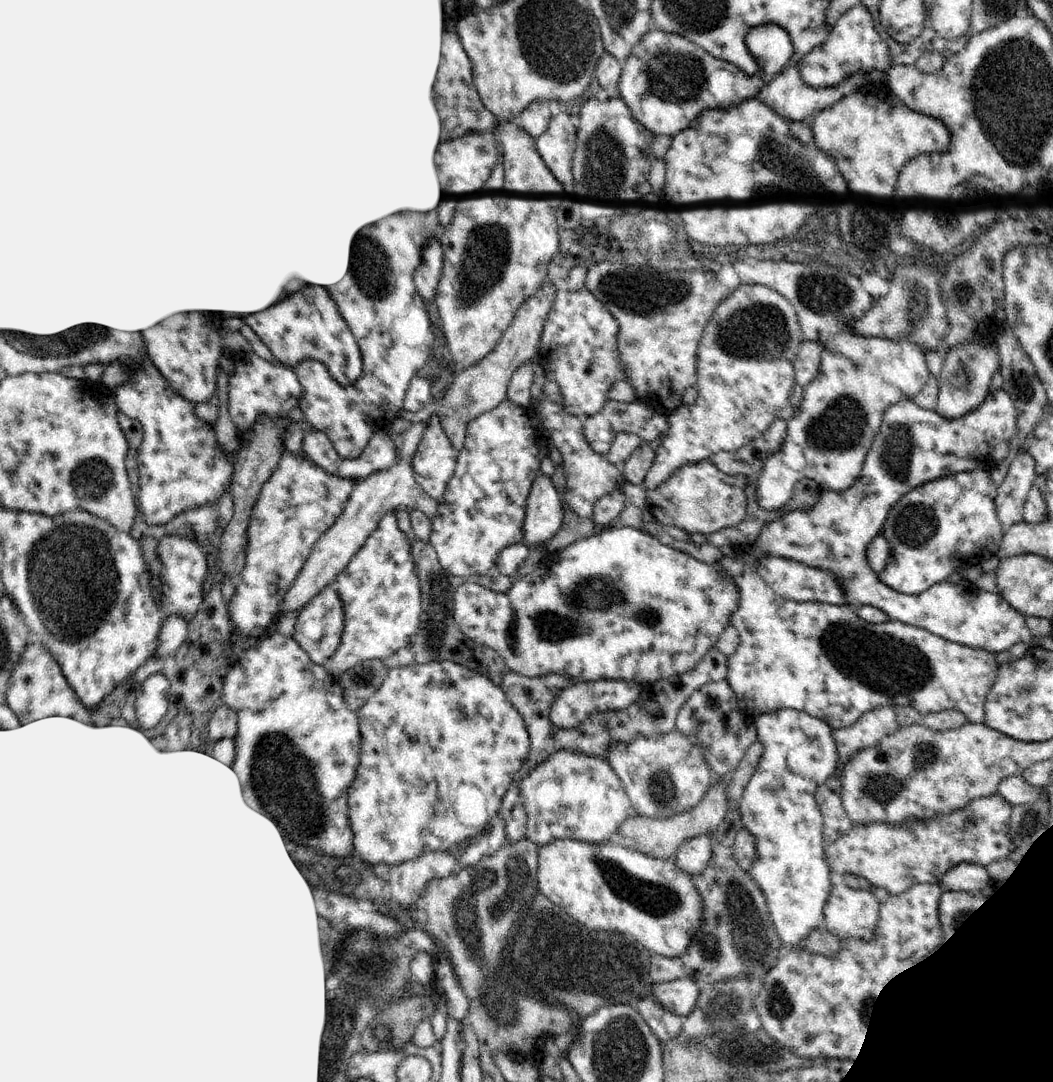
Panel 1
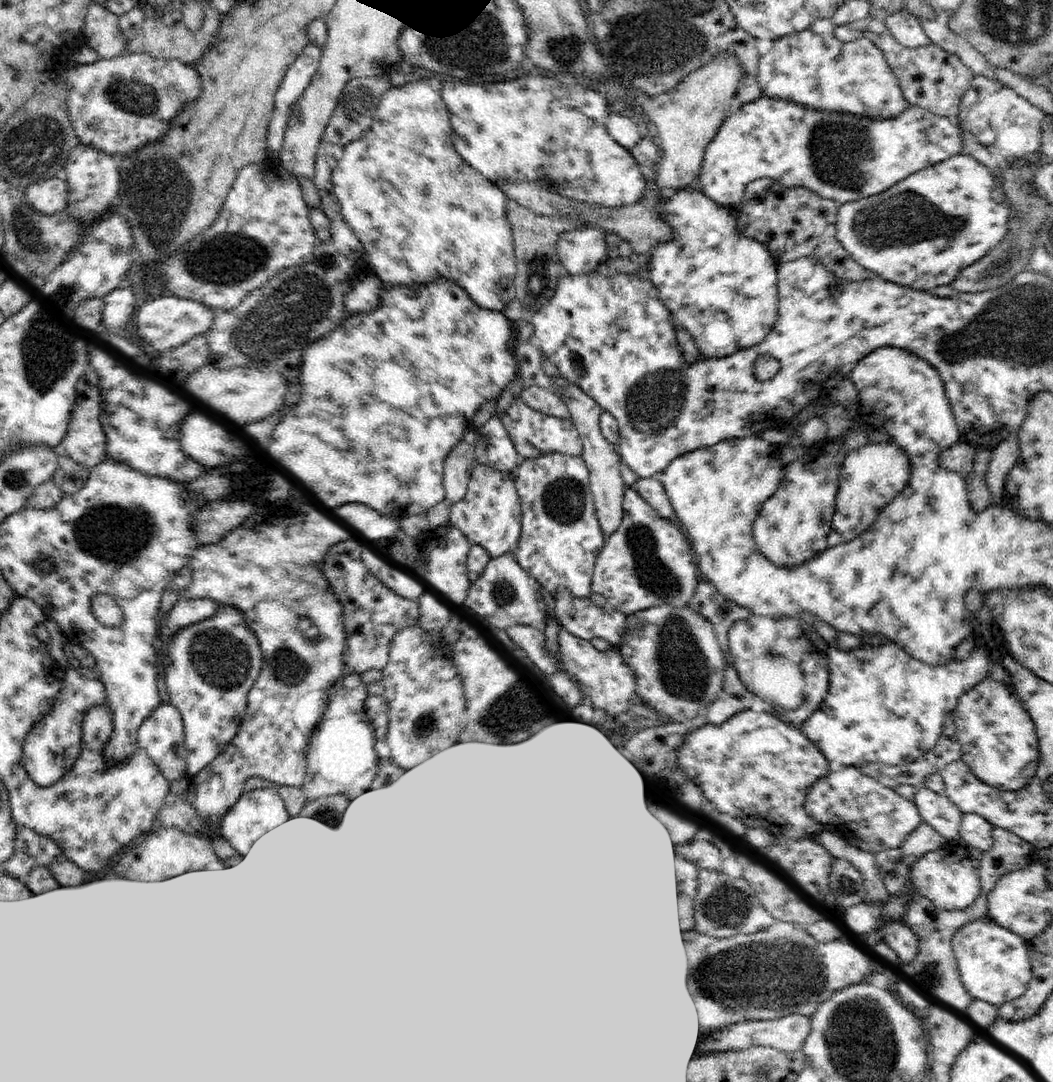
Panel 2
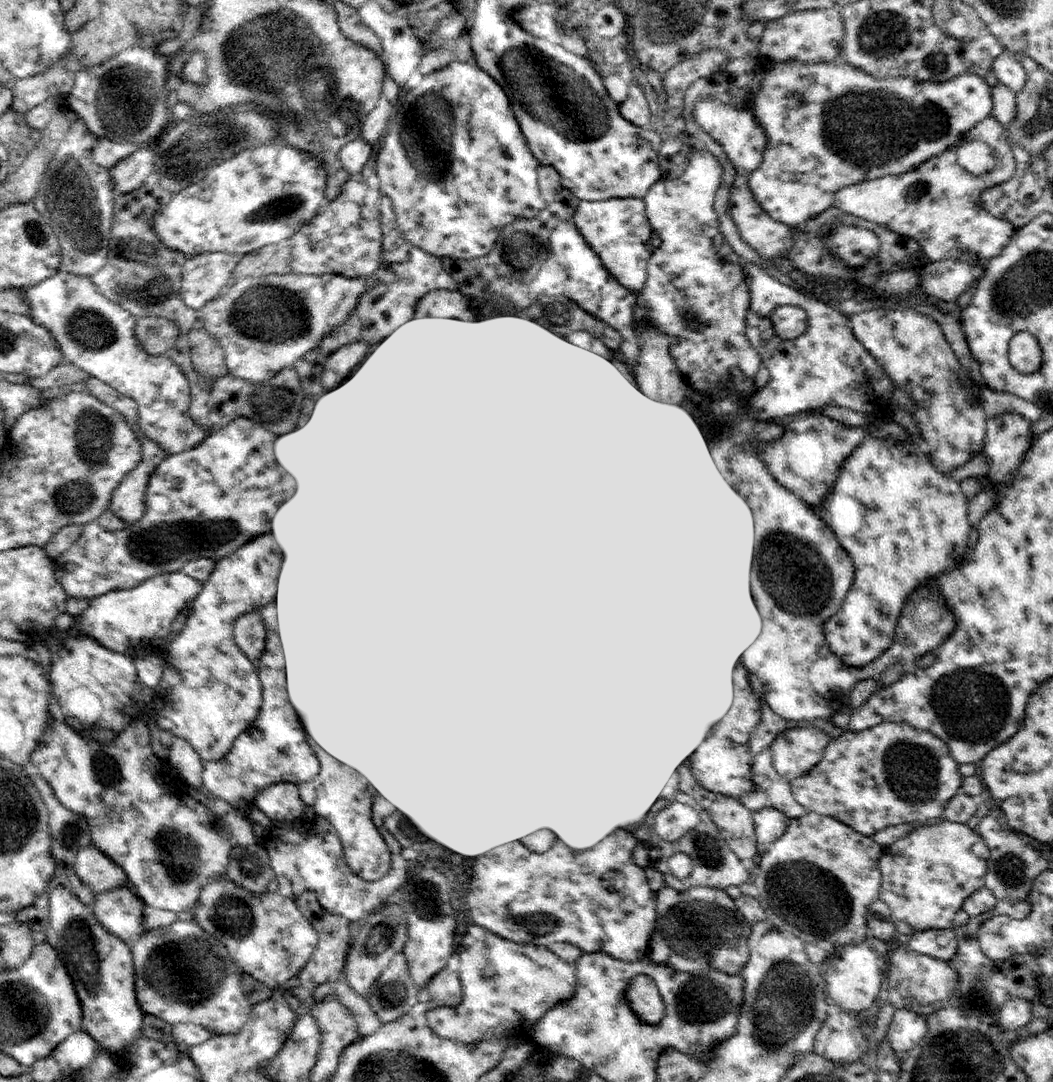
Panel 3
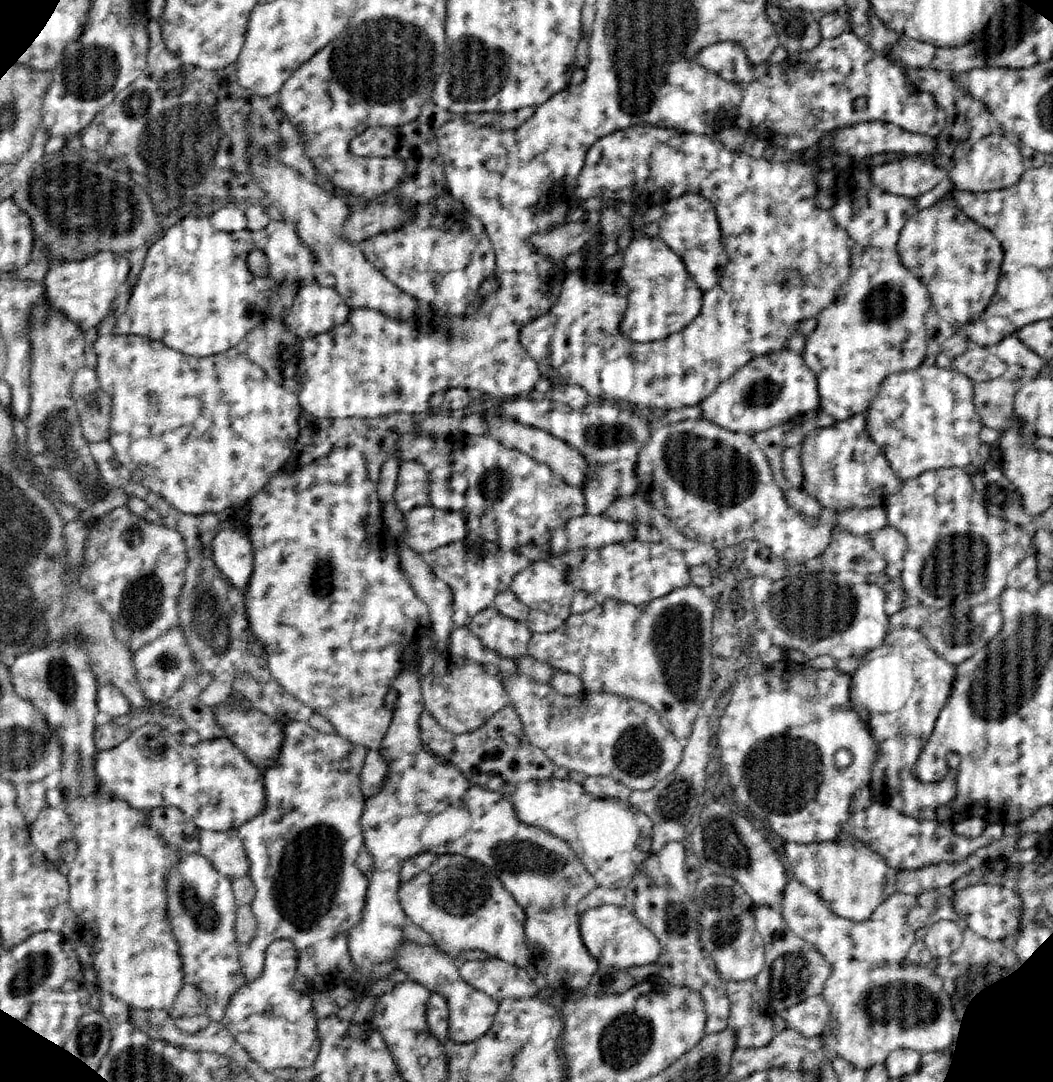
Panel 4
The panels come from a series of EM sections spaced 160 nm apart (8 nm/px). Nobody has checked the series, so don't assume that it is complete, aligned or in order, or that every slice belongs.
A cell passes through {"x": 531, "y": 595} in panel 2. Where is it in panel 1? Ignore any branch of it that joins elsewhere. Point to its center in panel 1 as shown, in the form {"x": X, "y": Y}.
{"x": 599, "y": 430}

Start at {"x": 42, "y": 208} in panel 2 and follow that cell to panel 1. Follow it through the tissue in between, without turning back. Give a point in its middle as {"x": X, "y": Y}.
{"x": 678, "y": 996}

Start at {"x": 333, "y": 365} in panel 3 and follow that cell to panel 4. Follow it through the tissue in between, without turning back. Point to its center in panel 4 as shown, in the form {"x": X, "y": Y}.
{"x": 233, "y": 553}

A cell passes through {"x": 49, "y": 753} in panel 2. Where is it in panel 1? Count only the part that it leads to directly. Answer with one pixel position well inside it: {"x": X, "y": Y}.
{"x": 1036, "y": 587}

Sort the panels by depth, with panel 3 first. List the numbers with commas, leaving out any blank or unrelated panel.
3, 1, 4, 2

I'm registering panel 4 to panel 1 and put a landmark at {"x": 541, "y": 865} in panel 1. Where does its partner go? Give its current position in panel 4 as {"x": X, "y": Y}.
{"x": 89, "y": 529}

